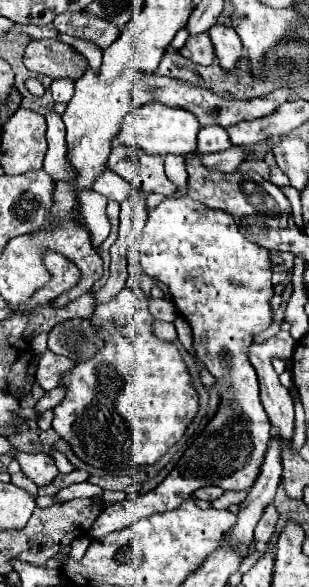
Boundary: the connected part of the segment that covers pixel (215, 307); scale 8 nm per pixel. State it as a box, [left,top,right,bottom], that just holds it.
[90,196,274,538]

